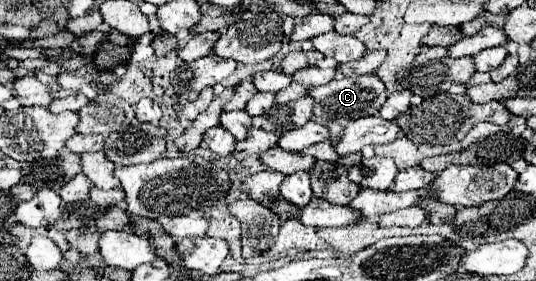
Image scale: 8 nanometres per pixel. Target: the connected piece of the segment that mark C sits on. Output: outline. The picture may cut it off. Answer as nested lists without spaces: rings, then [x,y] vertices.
[[[352,75],[352,77],[336,77],[326,85],[308,87],[308,95],[314,99],[312,113],[322,121],[336,119],[358,119],[366,115],[376,115],[382,103],[386,101],[384,83],[376,75]]]

